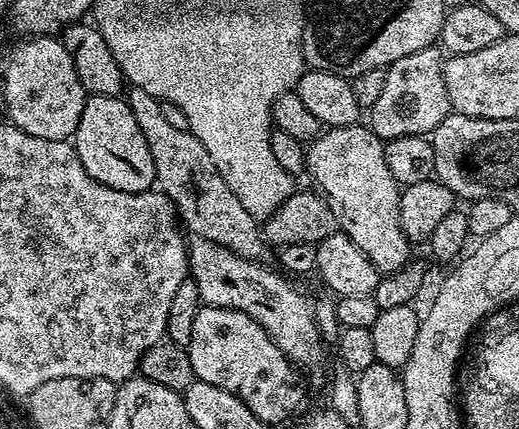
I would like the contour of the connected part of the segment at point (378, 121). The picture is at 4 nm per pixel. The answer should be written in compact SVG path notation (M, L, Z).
M435 46L421 48L421 52L413 52L409 56L401 56L392 66L386 67L385 89L377 99L377 104L369 107L369 125L378 138L384 140L397 136L430 136L452 113L449 92L443 79L443 63L445 54Z

